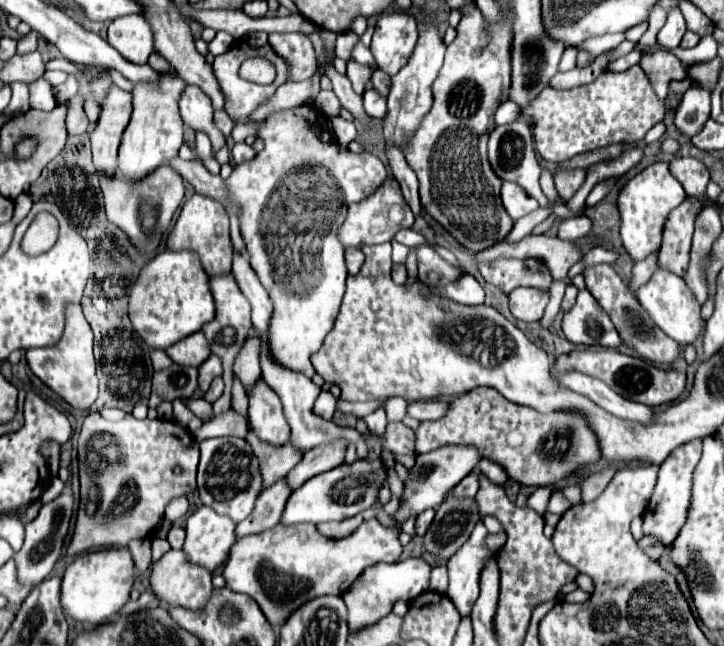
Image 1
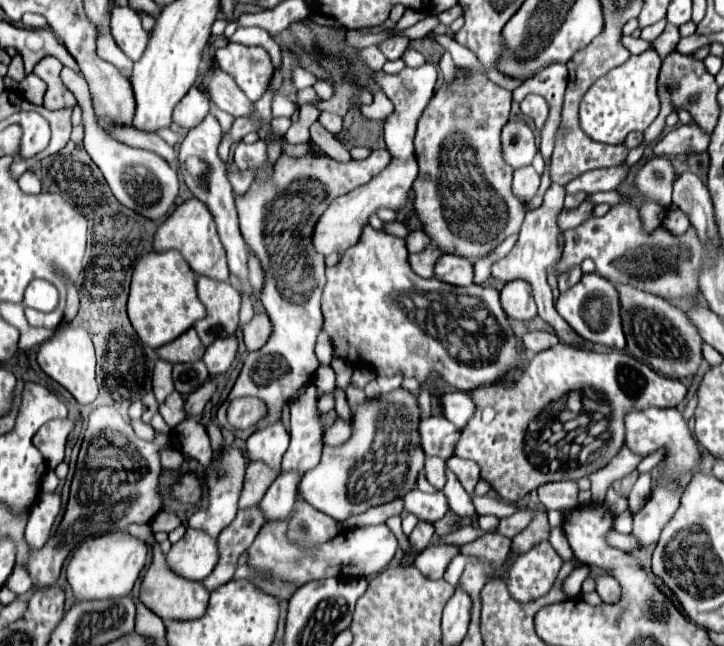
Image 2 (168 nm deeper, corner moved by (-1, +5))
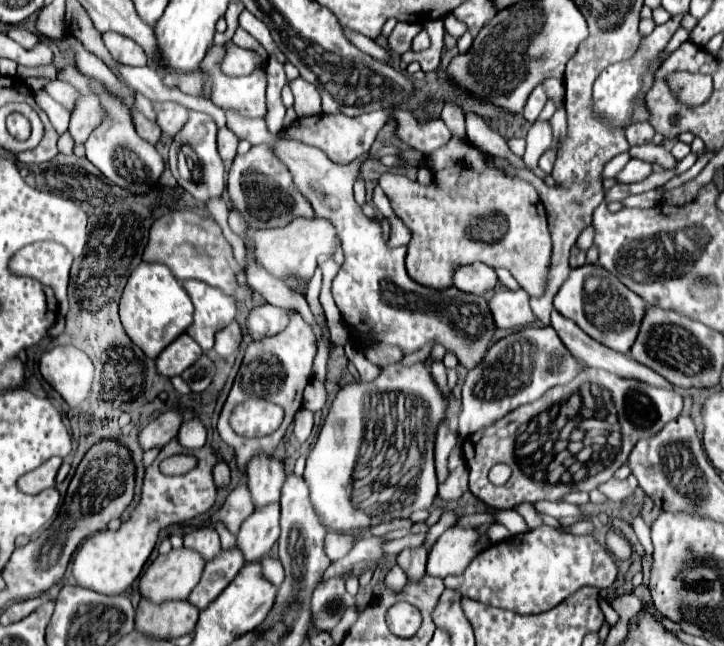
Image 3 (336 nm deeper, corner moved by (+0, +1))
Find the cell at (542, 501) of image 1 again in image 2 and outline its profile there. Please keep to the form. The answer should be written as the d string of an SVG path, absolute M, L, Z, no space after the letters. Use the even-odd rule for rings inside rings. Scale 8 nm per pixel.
M563 481L563 483L549 483L545 487L537 489L539 493L539 501L545 505L547 511L555 509L571 509L577 507L579 503L579 485L577 481Z

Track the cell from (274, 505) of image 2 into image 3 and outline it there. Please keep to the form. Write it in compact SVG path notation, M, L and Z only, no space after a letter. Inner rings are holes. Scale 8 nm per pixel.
M270 503L254 511L240 527L238 547L244 553L246 563L258 561L272 549L280 535L280 503Z

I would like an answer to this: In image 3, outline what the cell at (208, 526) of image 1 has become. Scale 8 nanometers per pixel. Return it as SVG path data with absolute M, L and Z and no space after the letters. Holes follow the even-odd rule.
M190 547L172 549L168 555L158 555L140 579L140 593L142 597L148 597L154 603L162 603L166 599L186 599L194 585L198 585L204 565L206 563L202 561L202 555L198 555Z

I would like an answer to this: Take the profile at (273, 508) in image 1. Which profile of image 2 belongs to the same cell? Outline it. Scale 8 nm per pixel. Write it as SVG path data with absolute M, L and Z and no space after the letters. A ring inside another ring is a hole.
M253 507L247 511L239 511L237 517L231 521L231 525L227 525L219 533L217 537L219 561L211 571L211 575L201 581L207 591L213 591L233 579L239 557L249 549L263 523L265 523L263 513L259 511L259 507Z

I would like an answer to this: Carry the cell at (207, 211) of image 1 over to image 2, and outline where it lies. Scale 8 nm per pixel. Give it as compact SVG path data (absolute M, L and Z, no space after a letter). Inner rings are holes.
M189 199L181 203L157 229L153 237L153 251L169 251L175 249L183 255L183 259L189 263L191 271L197 275L205 275L217 281L227 281L229 279L229 267L225 259L223 245L217 235L215 221L211 219L211 213L205 209L205 205L199 199Z

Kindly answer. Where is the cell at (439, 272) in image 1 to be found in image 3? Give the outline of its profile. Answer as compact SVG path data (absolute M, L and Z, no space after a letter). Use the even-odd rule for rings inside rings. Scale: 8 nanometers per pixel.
M472 263L472 265L458 267L458 271L454 271L454 275L452 275L452 283L460 291L482 295L496 287L498 277L492 267L488 267L484 263Z

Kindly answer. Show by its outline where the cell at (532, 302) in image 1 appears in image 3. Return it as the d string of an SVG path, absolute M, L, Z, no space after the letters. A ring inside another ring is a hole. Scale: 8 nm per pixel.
M504 289L496 291L488 305L498 327L524 327L534 321L534 313L528 301L530 297L526 291Z

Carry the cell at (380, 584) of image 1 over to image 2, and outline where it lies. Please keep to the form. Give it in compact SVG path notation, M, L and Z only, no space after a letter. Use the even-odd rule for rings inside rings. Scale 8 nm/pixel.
M431 545L415 557L415 567L419 567L419 571L423 571L429 579L441 579L457 553L457 545Z

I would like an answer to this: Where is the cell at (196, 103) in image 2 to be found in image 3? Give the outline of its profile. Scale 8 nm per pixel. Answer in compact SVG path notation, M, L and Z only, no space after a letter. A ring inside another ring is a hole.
M174 101L154 103L154 111L156 111L156 121L160 129L170 137L174 137L186 125L188 111L184 111L180 103L174 103Z

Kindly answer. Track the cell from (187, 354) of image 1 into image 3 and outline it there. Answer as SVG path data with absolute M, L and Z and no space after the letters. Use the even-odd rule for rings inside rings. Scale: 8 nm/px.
M184 333L158 355L156 367L164 377L176 377L184 369L194 365L200 355L202 355L200 345L188 333Z

